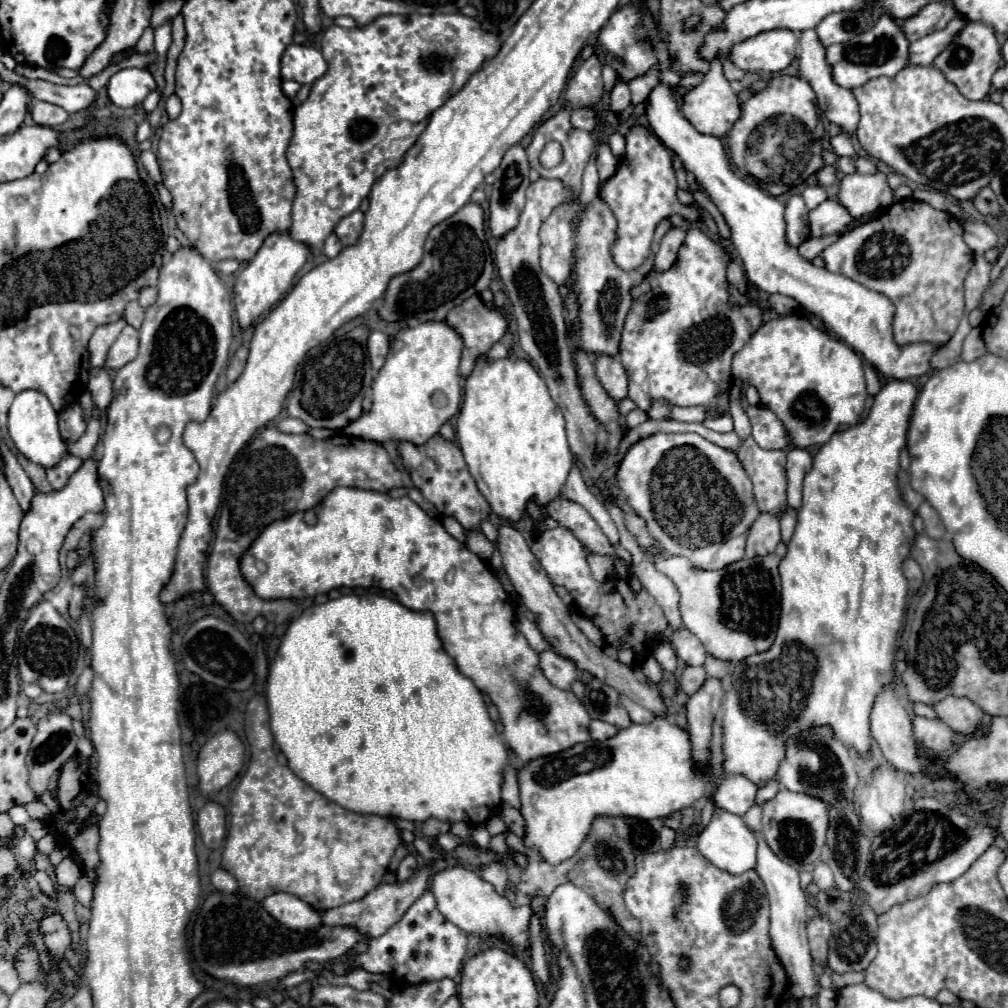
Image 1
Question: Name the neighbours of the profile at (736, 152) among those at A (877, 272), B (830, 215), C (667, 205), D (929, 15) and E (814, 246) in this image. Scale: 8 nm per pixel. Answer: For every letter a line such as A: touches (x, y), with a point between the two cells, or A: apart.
A: apart
B: apart
C: apart
D: apart
E: apart

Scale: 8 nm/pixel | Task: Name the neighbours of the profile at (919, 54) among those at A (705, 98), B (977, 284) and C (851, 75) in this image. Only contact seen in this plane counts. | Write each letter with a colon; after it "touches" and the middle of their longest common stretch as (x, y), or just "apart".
A: apart
B: apart
C: touches (907, 53)

